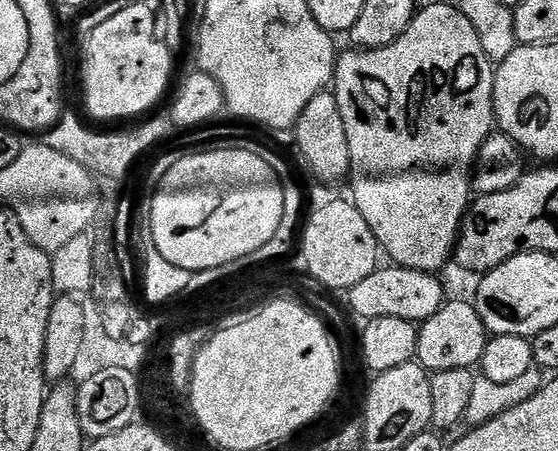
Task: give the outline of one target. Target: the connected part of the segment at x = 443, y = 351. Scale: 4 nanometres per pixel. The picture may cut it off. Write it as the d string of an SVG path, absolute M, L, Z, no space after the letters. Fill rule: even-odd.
M469 299L453 300L443 304L440 310L436 310L436 314L432 314L432 318L421 321L418 328L416 360L429 373L461 368L473 369L482 363L488 339L484 322Z

